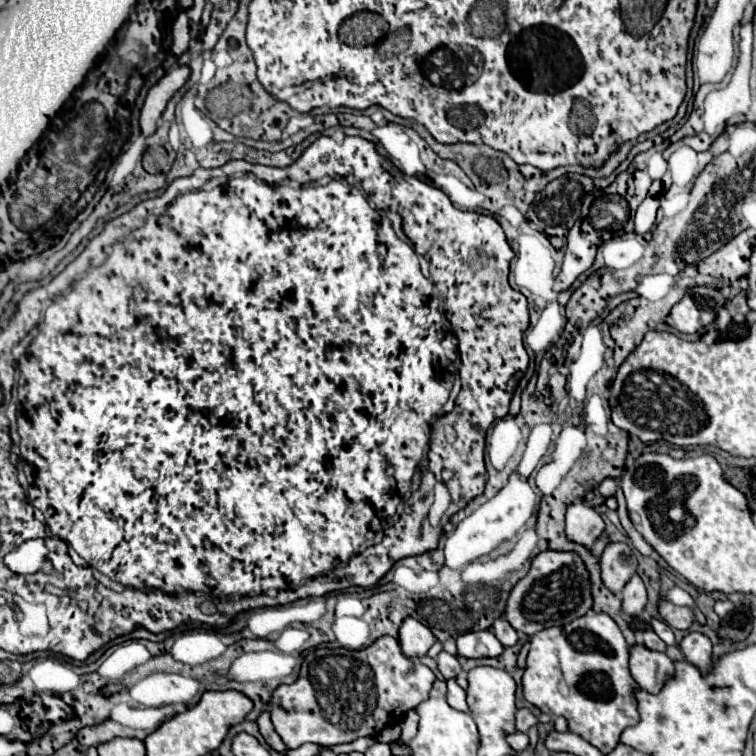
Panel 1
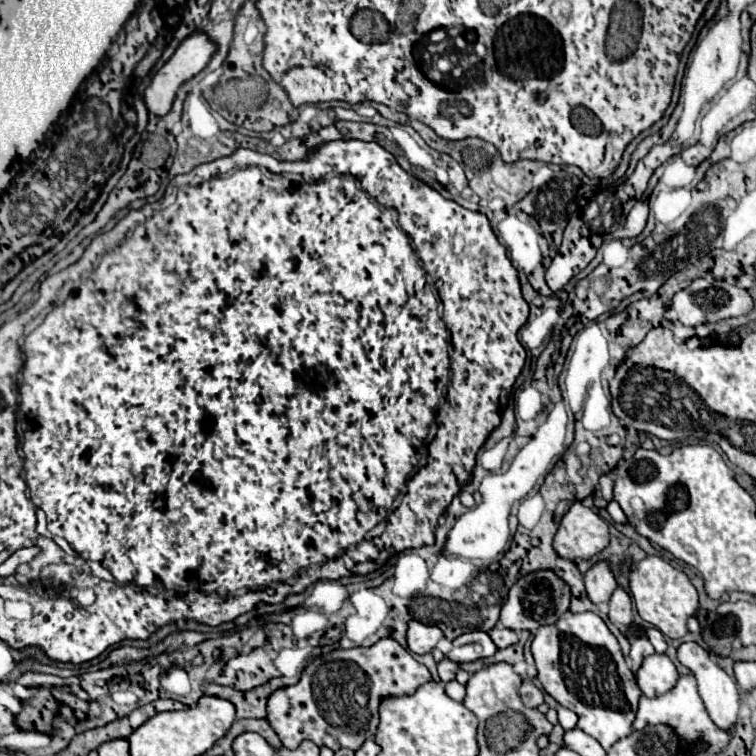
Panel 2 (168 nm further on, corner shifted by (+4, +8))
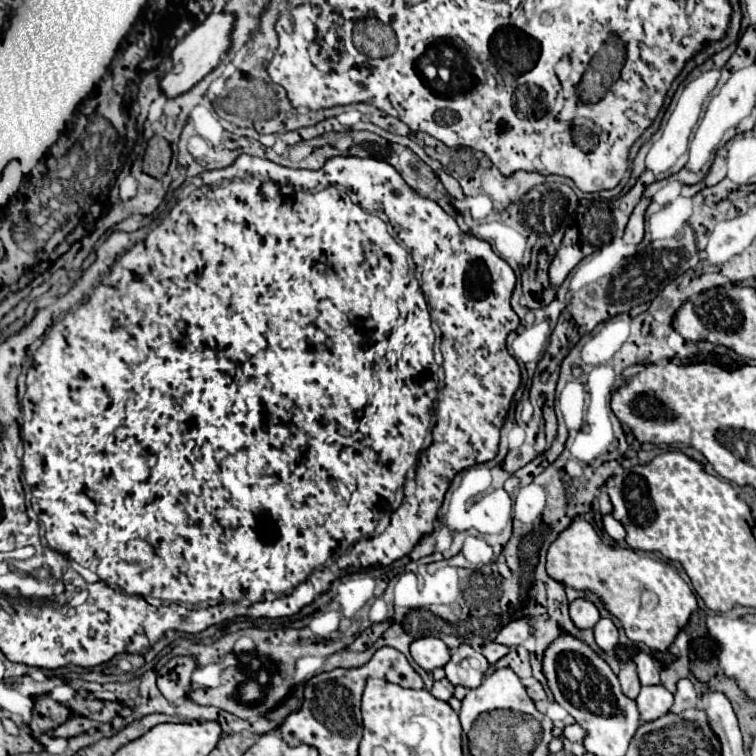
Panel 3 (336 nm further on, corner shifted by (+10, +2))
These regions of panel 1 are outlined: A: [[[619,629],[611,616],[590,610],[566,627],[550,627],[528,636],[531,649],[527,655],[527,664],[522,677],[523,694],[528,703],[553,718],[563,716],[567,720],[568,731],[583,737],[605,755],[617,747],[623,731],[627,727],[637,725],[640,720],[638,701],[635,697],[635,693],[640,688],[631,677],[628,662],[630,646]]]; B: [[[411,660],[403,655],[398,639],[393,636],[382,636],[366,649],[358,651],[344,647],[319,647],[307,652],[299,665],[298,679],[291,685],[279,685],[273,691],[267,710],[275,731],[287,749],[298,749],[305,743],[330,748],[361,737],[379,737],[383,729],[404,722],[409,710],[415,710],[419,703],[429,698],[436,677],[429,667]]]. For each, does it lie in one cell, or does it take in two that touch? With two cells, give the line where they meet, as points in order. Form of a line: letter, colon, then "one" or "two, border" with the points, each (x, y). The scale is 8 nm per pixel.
A: one
B: one

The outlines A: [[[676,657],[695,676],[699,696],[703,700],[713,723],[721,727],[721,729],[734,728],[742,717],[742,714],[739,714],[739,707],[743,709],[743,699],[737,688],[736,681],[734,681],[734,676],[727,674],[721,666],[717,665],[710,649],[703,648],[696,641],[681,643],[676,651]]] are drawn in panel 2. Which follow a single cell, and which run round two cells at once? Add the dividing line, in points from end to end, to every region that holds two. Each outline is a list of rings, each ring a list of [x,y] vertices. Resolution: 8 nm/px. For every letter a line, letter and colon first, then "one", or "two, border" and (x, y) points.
A: one

